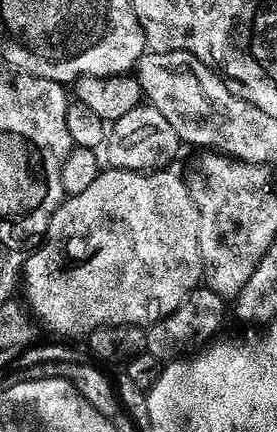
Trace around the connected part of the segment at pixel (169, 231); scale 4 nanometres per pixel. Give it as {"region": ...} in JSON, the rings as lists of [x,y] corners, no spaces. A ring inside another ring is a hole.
{"region":[[[102,168],[98,173],[95,183],[91,187],[66,196],[55,215],[49,220],[49,232],[41,244],[29,254],[25,260],[23,270],[23,289],[25,285],[24,304],[35,314],[36,320],[45,325],[53,333],[66,333],[69,337],[85,337],[96,334],[98,331],[108,329],[110,325],[140,325],[148,327],[161,320],[162,317],[171,315],[184,303],[185,298],[198,288],[203,281],[203,266],[201,252],[199,251],[199,229],[201,227],[201,212],[193,201],[188,184],[180,181],[170,171],[146,171],[136,173],[130,169]]]}

